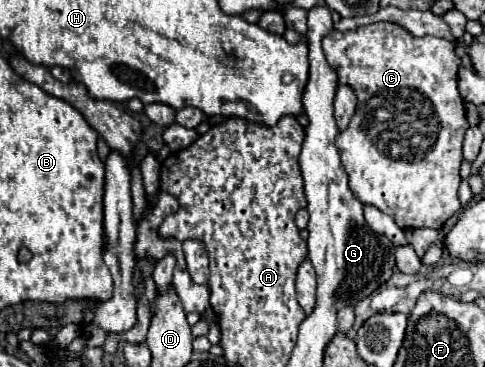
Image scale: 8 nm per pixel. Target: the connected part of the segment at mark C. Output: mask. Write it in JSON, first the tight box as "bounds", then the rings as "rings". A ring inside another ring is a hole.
{"bounds":[323,22,469,230],"rings":[[[377,22],[353,32],[331,30],[323,38],[323,52],[337,72],[339,84],[351,86],[357,96],[355,116],[335,140],[355,198],[365,206],[375,206],[389,214],[401,230],[441,228],[461,208],[457,198],[461,184],[459,166],[463,162],[461,144],[469,128],[465,104],[457,90],[461,58],[455,54],[455,46],[445,38],[415,38],[401,26]]]}

